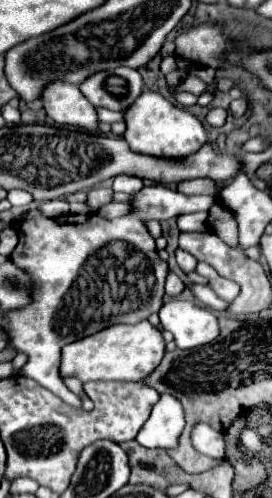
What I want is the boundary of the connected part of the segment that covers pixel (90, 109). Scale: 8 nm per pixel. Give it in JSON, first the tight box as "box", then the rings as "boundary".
{"box":[41,81,99,131],"boundary":[[[51,81],[51,85],[43,87],[41,101],[47,115],[57,125],[83,127],[87,131],[97,129],[99,119],[95,107],[83,97],[77,85],[69,81]]]}

